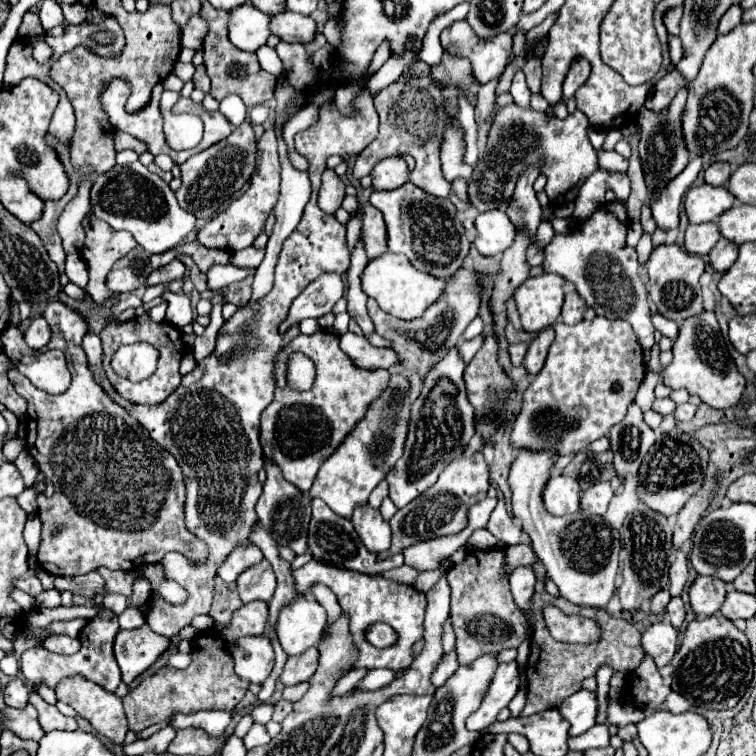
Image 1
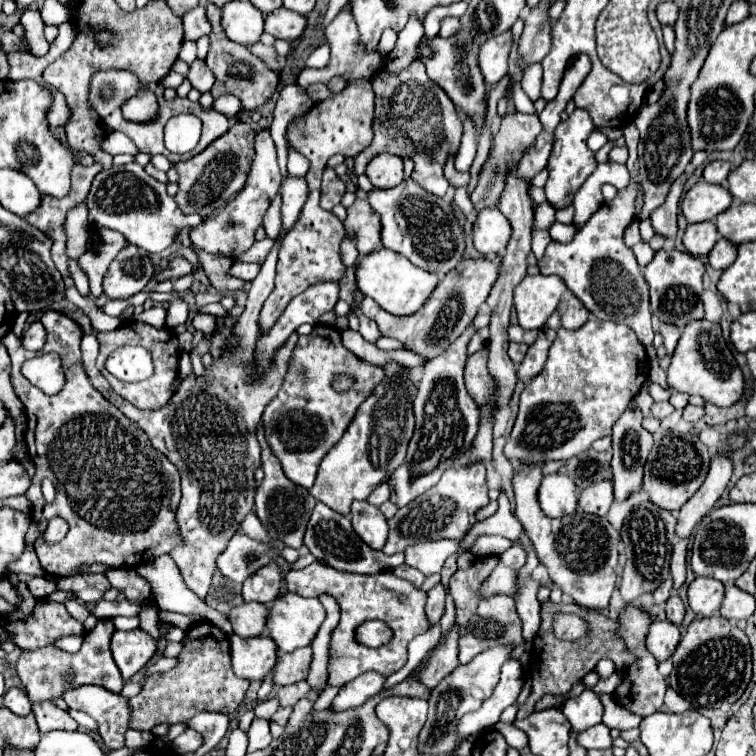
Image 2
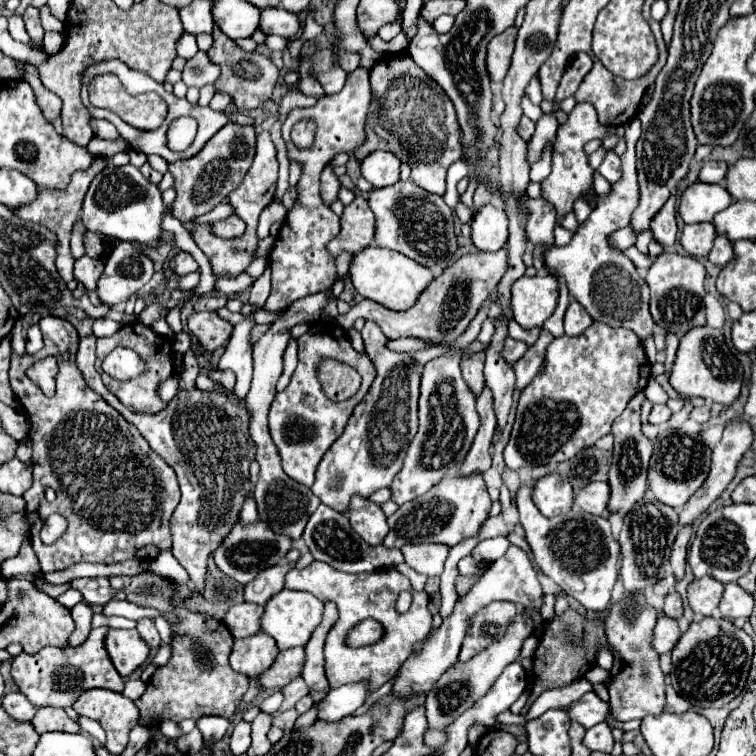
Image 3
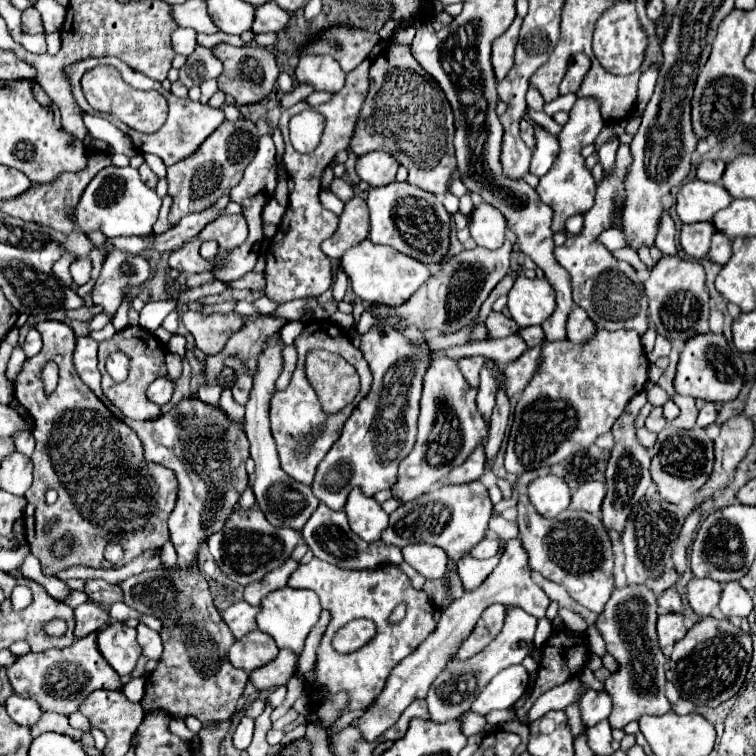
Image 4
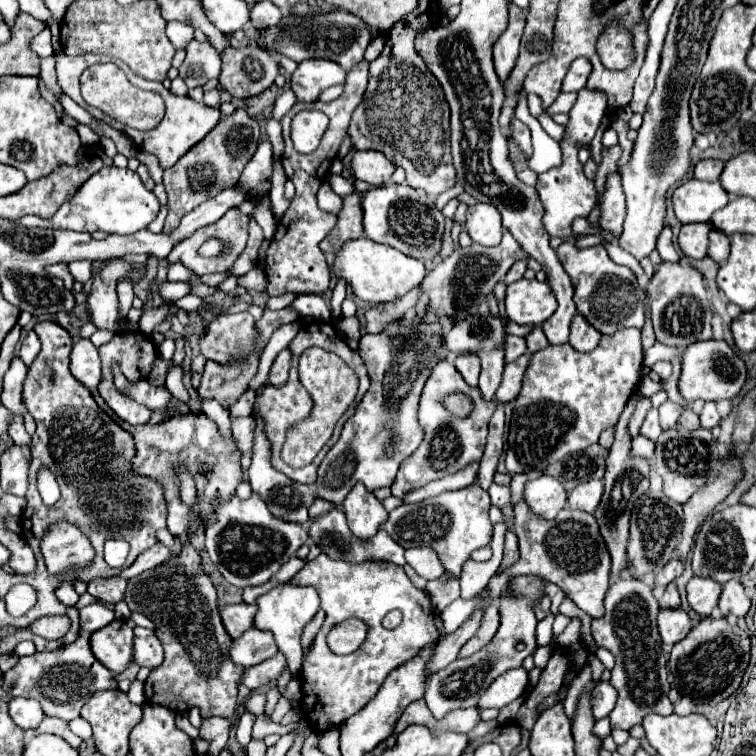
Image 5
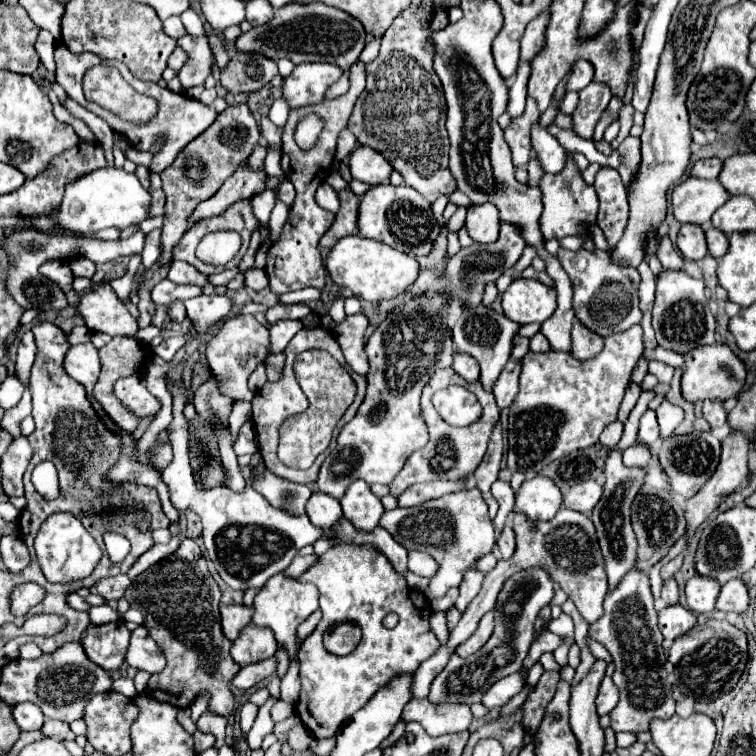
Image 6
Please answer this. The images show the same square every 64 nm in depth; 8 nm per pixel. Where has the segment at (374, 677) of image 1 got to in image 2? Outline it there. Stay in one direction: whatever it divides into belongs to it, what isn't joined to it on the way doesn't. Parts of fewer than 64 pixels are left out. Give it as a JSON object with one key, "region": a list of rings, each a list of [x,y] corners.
{"region":[[[374,672],[358,676],[354,682],[348,682],[340,688],[340,692],[336,694],[336,698],[330,704],[330,710],[346,712],[346,710],[362,706],[370,696],[376,696],[382,690],[384,680],[386,680],[384,676],[380,678],[380,674],[374,674]]]}

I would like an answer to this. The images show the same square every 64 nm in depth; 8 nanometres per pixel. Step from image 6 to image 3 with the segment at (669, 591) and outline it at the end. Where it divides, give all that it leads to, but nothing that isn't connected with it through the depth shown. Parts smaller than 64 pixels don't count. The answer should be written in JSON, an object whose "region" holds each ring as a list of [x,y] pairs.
{"region":[[[670,592],[664,600],[664,614],[670,618],[680,618],[682,616],[682,598],[678,592]]]}

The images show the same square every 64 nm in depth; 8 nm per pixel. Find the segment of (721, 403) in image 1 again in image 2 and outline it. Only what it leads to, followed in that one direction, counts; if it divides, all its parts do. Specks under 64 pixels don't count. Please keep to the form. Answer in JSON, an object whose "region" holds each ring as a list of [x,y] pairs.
{"region":[[[698,320],[684,328],[684,334],[678,340],[676,352],[668,368],[668,384],[676,392],[698,394],[714,406],[732,406],[740,400],[744,390],[744,376],[730,348],[726,346],[722,328],[718,324],[712,324],[708,320]]]}

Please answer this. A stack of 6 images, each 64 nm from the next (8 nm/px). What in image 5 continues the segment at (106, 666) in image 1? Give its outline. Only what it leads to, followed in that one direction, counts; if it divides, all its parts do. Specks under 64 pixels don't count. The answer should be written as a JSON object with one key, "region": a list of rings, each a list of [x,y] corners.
{"region":[[[82,634],[80,640],[52,650],[52,652],[36,652],[34,656],[20,658],[14,668],[4,672],[2,688],[10,698],[34,698],[42,704],[42,710],[46,716],[62,718],[66,722],[80,716],[82,706],[92,696],[92,692],[116,688],[114,674],[100,666],[100,662],[94,660],[94,654],[88,646],[90,634]]]}

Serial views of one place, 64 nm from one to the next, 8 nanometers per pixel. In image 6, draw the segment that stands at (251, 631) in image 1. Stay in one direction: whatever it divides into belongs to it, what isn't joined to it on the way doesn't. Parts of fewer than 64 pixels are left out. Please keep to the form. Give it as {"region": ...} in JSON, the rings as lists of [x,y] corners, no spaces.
{"region":[[[242,604],[238,606],[222,606],[220,614],[222,614],[222,632],[228,640],[236,640],[238,632],[250,622],[254,608],[246,608]]]}

